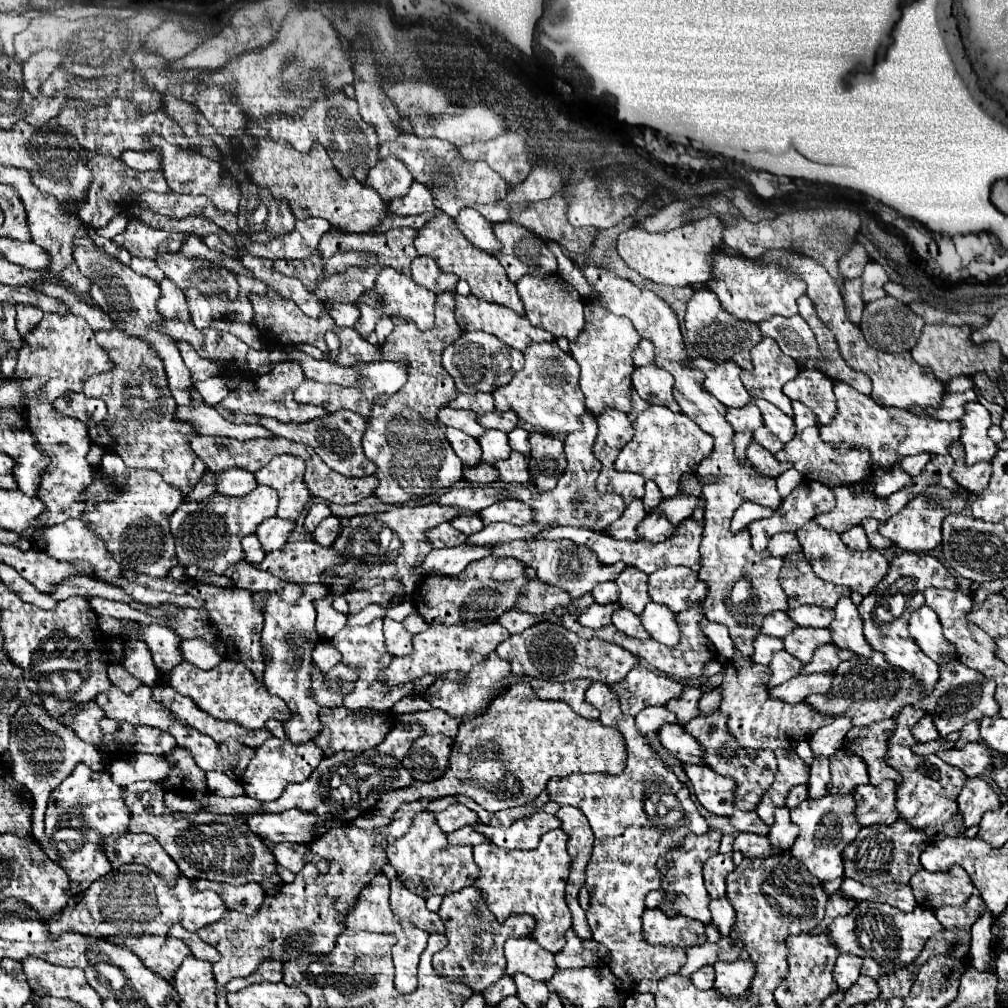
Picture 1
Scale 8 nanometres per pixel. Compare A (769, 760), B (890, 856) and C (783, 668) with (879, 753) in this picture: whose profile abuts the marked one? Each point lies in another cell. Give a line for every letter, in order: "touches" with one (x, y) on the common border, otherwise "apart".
A: apart
B: apart
C: apart

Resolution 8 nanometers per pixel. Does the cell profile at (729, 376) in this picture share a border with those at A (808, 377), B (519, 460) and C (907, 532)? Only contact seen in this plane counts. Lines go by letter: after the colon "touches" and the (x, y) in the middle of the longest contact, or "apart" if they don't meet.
A: apart
B: apart
C: apart

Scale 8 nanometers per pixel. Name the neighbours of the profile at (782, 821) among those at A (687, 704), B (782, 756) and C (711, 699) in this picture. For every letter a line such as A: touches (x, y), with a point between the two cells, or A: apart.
A: apart
B: touches (773, 813)
C: apart

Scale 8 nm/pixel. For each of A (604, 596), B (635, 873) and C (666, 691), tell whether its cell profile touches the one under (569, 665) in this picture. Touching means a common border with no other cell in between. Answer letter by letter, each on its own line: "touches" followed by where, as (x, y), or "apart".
A: apart
B: touches (600, 681)
C: touches (624, 676)

